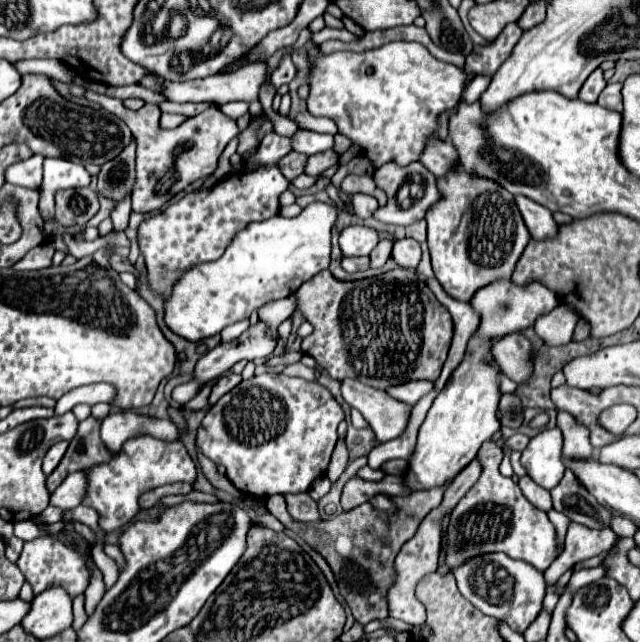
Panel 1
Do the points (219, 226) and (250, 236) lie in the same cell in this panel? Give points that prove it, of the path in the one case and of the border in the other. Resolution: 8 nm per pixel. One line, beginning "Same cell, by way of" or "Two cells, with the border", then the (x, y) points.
Two cells, with the border (222, 256), (225, 249), (232, 243), (233, 237), (238, 232), (241, 232), (241, 229), (246, 228), (252, 222), (261, 222), (271, 218)

